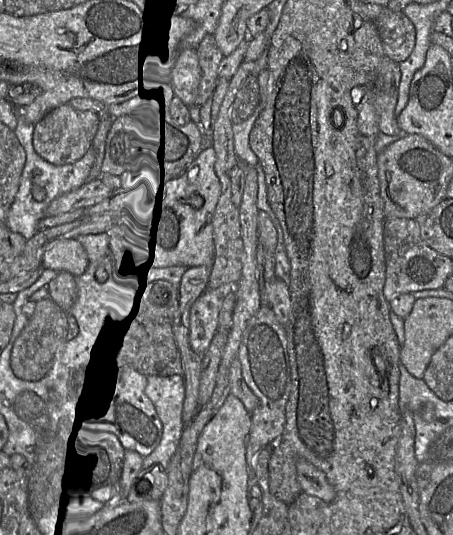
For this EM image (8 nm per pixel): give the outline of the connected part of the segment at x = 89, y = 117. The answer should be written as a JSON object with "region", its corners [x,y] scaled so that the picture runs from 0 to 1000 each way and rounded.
{"region":[[[137,194],[75,232],[71,260],[75,280],[113,307],[161,305],[179,297],[199,279],[216,234],[219,217],[212,209],[170,206],[152,194]]]}

